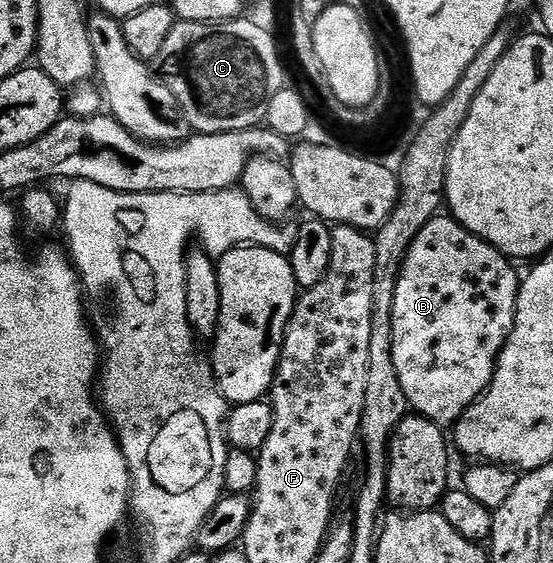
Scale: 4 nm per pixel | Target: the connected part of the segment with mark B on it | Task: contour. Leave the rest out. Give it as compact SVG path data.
M449 214L435 216L428 222L428 226L424 226L424 230L420 230L420 234L416 234L398 275L396 302L392 302L392 362L396 362L396 374L400 377L400 386L404 386L404 394L408 398L411 409L417 415L428 418L433 424L453 426L486 393L486 387L490 385L494 377L494 367L498 364L498 355L510 337L510 331L516 318L520 272L517 272L513 266L515 267L504 253L496 250L478 236L473 236L464 225L459 224Z

